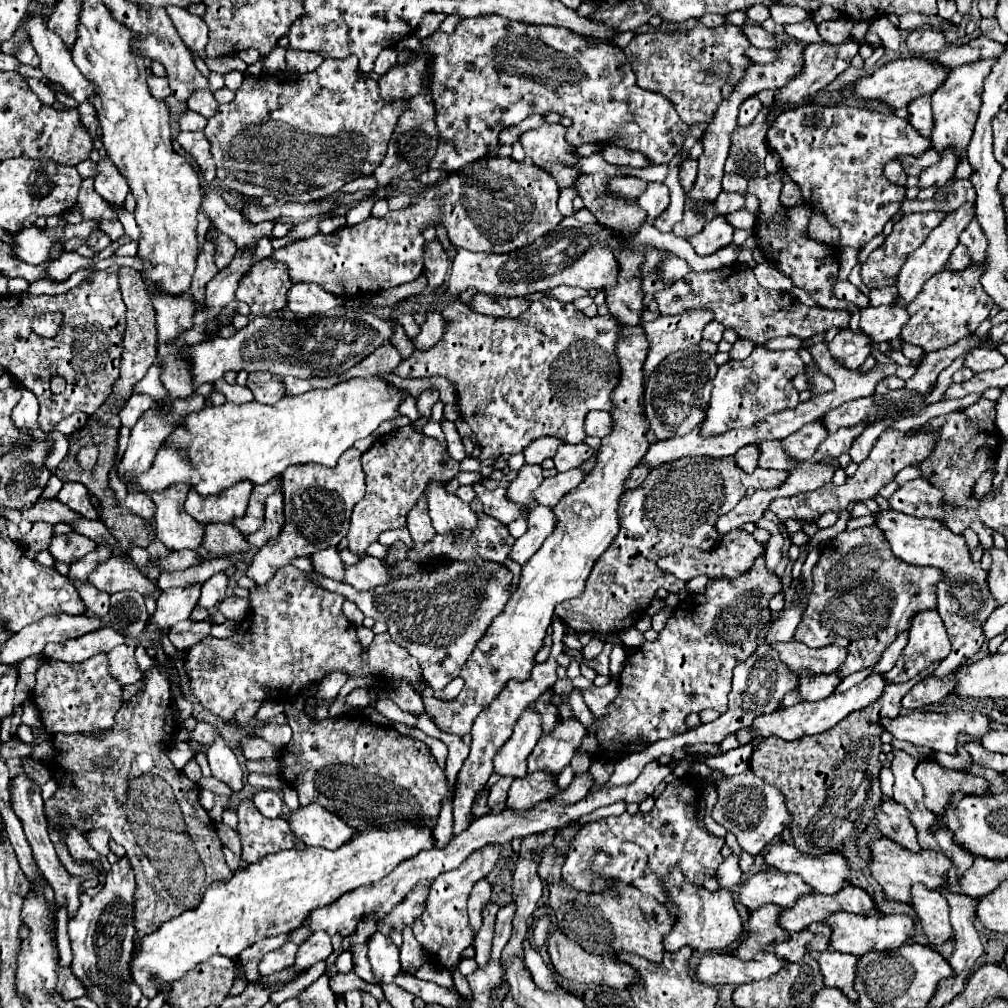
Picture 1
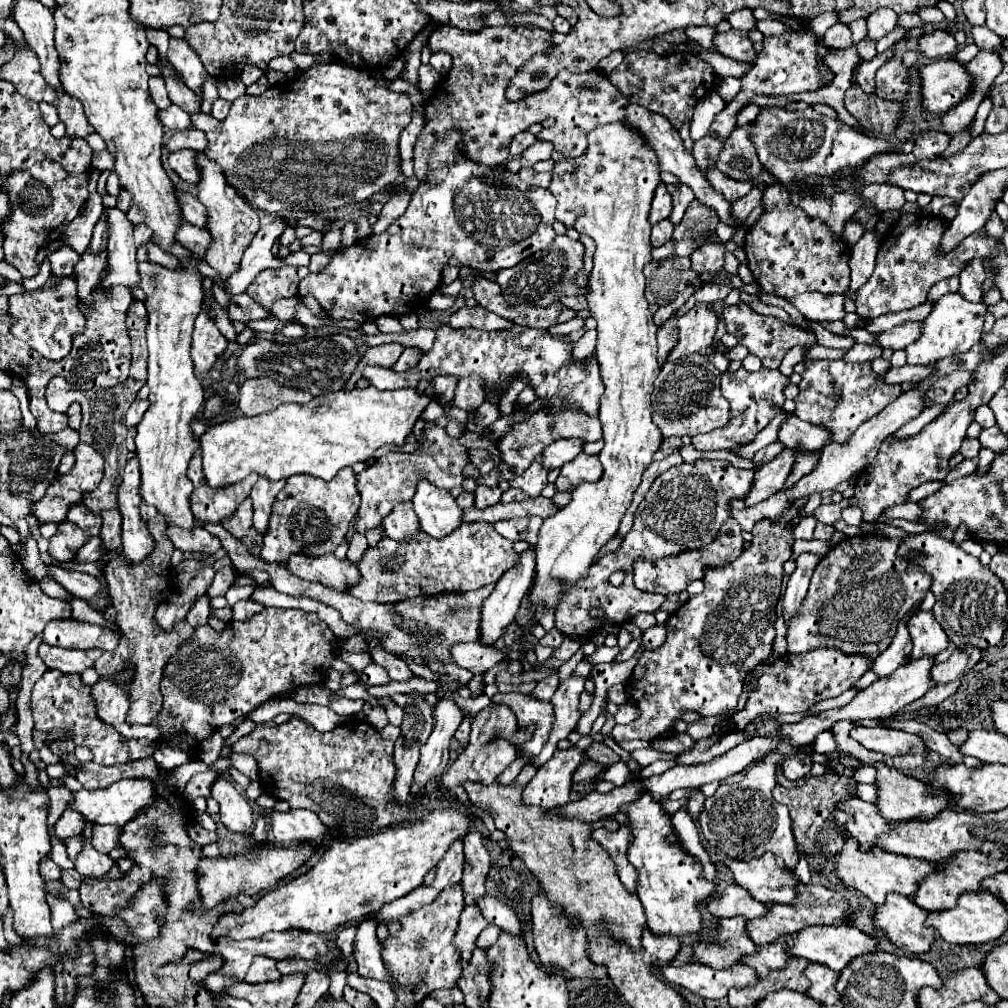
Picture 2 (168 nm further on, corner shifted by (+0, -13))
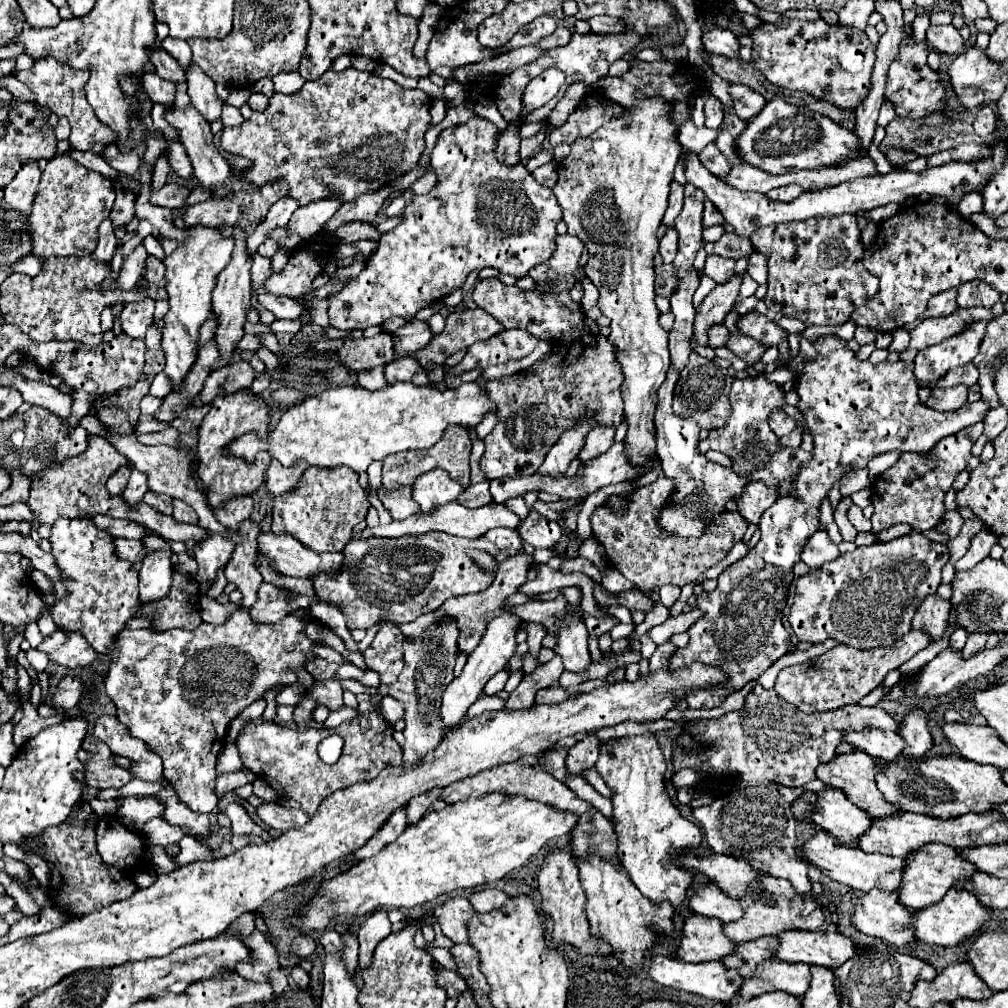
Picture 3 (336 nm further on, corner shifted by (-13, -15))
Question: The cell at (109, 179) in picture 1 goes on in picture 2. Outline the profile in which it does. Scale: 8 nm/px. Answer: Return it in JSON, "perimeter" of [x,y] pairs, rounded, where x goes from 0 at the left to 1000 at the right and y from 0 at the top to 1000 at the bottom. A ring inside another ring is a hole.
{"perimeter":[[[103,206],[101,210],[107,216],[107,262],[109,270],[101,278],[101,284],[137,284],[137,260],[135,260],[135,242],[133,242],[133,224],[119,206]]]}

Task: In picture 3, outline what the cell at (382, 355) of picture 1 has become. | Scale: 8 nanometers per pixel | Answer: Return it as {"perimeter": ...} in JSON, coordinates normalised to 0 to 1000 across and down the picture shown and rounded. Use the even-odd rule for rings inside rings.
{"perimeter":[[[408,317],[390,331],[392,353],[394,355],[408,353],[408,351],[416,349],[418,345],[422,345],[426,341],[426,337],[428,337],[426,321],[418,319],[418,317]]]}

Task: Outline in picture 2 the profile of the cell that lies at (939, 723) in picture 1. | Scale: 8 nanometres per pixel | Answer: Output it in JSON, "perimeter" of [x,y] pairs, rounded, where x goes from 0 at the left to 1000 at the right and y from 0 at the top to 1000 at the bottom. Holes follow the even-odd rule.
{"perimeter":[[[847,720],[843,724],[843,730],[851,734],[857,742],[873,746],[873,748],[899,748],[899,746],[913,746],[921,748],[915,732],[895,726],[895,724],[881,724],[881,722],[857,722],[857,720]]]}

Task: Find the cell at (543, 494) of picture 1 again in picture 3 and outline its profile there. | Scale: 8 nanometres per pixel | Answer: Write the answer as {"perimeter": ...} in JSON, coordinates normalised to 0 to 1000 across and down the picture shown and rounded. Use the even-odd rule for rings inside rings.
{"perimeter":[[[447,498],[428,510],[420,510],[416,508],[416,512],[406,512],[404,516],[390,516],[388,520],[384,522],[372,522],[372,524],[364,524],[360,526],[358,532],[352,532],[352,534],[366,534],[366,532],[380,532],[380,534],[396,534],[396,532],[402,532],[402,530],[420,530],[420,528],[428,528],[428,526],[438,526],[438,528],[443,528],[443,530],[449,530],[449,532],[461,532],[461,534],[475,534],[479,532],[483,526],[487,524],[493,524],[493,522],[501,522],[501,524],[513,524],[515,522],[515,512],[509,510],[507,506],[503,506],[501,500],[483,500],[483,502],[477,502],[473,506],[467,506],[467,504],[461,504],[453,498]]]}

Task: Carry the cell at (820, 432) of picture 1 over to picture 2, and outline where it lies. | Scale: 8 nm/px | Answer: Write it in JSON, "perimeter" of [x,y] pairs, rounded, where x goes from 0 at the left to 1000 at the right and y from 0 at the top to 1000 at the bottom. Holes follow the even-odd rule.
{"perimeter":[[[776,446],[768,456],[750,464],[746,484],[744,484],[744,490],[740,490],[738,500],[748,502],[748,500],[764,494],[766,490],[770,490],[778,482],[778,476],[782,474],[786,460],[788,460],[788,448]]]}

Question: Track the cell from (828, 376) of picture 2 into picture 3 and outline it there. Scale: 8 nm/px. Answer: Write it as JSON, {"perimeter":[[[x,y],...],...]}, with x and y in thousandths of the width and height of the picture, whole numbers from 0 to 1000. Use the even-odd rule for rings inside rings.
{"perimeter":[[[816,333],[809,339],[809,345],[813,353],[809,357],[799,359],[799,369],[793,375],[791,389],[793,389],[793,401],[791,405],[797,409],[801,423],[807,433],[807,446],[805,446],[805,456],[793,462],[793,468],[787,476],[785,490],[773,492],[773,496],[761,504],[761,508],[753,516],[753,526],[755,526],[755,536],[747,542],[747,546],[719,563],[713,573],[711,573],[711,583],[707,587],[695,587],[691,591],[691,601],[697,607],[697,611],[682,625],[684,629],[684,639],[680,643],[674,643],[666,649],[664,665],[670,667],[674,663],[682,663],[688,657],[697,657],[711,661],[719,667],[721,675],[709,683],[691,683],[682,687],[682,696],[688,696],[688,702],[709,702],[713,700],[725,687],[731,687],[737,679],[743,675],[751,675],[771,653],[783,647],[785,635],[783,627],[777,623],[777,603],[781,599],[781,585],[787,577],[787,562],[795,556],[797,542],[801,536],[813,526],[813,508],[814,508],[814,498],[820,494],[820,488],[826,484],[826,480],[838,472],[844,466],[858,464],[864,454],[870,450],[876,450],[880,446],[894,446],[894,448],[918,448],[926,444],[934,435],[943,433],[971,417],[981,407],[981,401],[971,397],[971,399],[959,399],[951,407],[945,409],[930,409],[918,401],[912,399],[912,381],[906,371],[906,361],[904,359],[874,359],[874,361],[864,361],[862,357],[850,357],[848,351],[840,345],[840,339],[830,335],[830,333]]]}

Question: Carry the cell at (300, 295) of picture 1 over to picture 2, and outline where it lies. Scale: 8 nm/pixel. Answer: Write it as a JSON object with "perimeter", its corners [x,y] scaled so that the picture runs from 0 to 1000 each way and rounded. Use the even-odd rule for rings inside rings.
{"perimeter":[[[280,296],[272,300],[272,304],[268,306],[268,312],[280,319],[292,319],[294,304],[296,304],[296,296]]]}

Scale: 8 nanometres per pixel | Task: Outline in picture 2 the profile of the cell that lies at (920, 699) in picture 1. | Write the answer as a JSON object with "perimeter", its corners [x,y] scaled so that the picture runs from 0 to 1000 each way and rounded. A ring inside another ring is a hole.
{"perimeter":[[[958,641],[958,645],[946,645],[938,657],[929,659],[925,663],[927,677],[938,679],[948,675],[950,671],[954,671],[958,663],[964,663],[972,655],[972,651],[974,651],[974,645],[966,645],[966,641]]]}

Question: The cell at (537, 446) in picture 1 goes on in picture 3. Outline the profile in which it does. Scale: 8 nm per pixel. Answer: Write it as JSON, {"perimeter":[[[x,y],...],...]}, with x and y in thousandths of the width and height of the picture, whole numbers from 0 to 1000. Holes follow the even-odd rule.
{"perimeter":[[[602,423],[588,425],[580,435],[580,440],[574,448],[574,456],[582,458],[582,456],[592,454],[598,448],[602,448],[608,442],[608,433],[610,433],[610,425],[602,425]]]}

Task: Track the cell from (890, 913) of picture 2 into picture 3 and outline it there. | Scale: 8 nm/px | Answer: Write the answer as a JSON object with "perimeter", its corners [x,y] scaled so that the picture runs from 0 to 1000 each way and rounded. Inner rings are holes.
{"perimeter":[[[860,885],[860,889],[852,889],[848,897],[846,919],[860,929],[894,940],[910,935],[904,909],[906,903],[892,895],[890,885]]]}

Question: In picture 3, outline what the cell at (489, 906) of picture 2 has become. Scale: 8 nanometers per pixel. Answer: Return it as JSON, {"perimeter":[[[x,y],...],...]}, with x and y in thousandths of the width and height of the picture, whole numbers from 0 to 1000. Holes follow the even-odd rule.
{"perimeter":[[[483,881],[483,883],[467,887],[465,893],[471,897],[471,901],[475,905],[489,905],[489,903],[495,903],[505,893],[505,889],[501,885],[497,885],[497,883]]]}

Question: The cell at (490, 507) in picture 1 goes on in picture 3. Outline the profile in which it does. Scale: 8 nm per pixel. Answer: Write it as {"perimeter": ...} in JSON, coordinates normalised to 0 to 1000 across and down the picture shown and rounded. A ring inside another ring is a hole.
{"perimeter":[[[527,506],[525,512],[515,520],[513,528],[529,544],[551,544],[557,534],[557,522],[551,516],[539,514],[531,506]]]}

